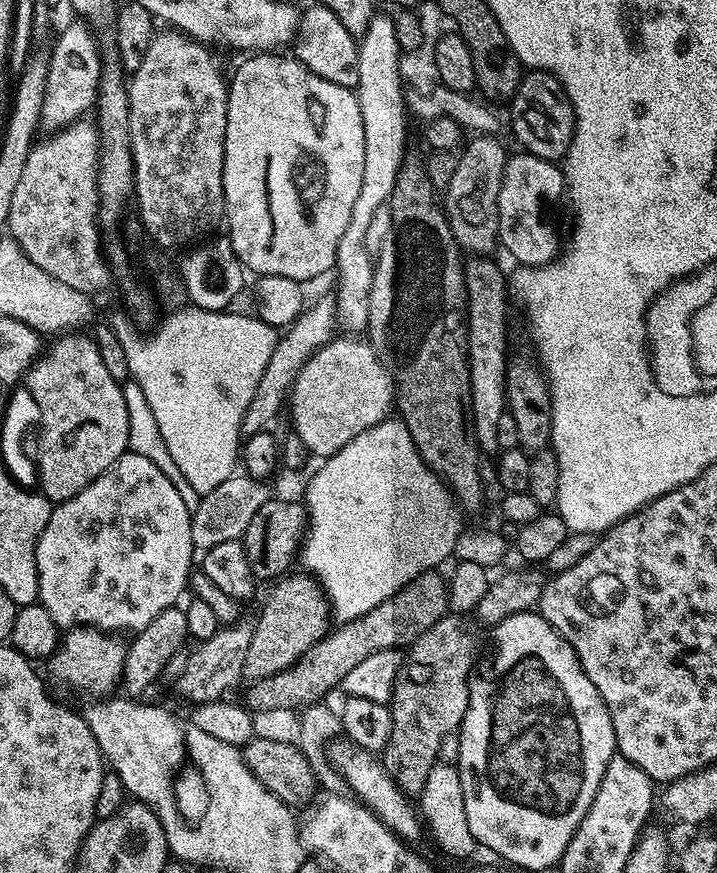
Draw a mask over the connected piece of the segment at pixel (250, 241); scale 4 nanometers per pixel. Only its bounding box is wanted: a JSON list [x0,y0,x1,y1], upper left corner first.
[222,52,364,282]

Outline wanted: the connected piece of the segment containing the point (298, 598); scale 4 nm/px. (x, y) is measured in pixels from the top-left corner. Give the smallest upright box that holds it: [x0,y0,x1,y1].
[245,574,330,681]

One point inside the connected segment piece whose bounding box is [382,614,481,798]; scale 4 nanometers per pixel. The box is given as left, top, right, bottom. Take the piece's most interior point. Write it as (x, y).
(429, 700)

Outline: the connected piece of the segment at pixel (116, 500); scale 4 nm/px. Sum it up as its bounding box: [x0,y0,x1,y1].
[36,452,194,634]

